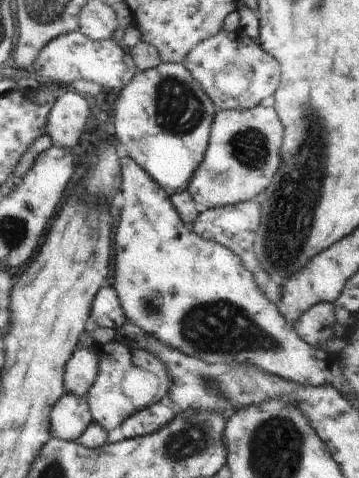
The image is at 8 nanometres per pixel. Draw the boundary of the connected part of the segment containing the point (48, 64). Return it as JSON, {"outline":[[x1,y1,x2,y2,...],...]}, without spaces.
{"outline":[[79,29,51,39,40,50,32,66,38,75,50,79,50,84,54,87,71,84,77,79,85,79,100,83,103,87,103,93,113,89,116,91,124,89,139,72,132,56,128,53,128,49,122,44,115,42,112,38,94,41]]}

